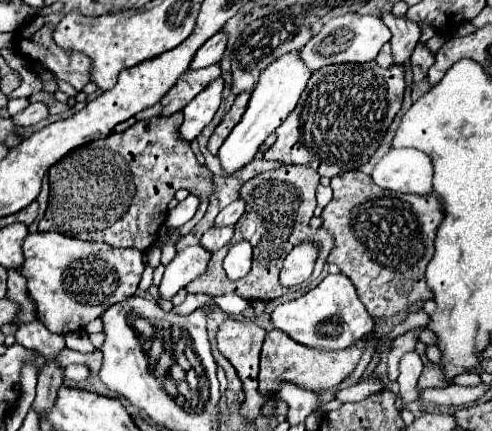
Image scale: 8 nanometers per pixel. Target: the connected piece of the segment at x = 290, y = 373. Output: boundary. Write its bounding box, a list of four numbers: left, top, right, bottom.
[259,330,367,398]

